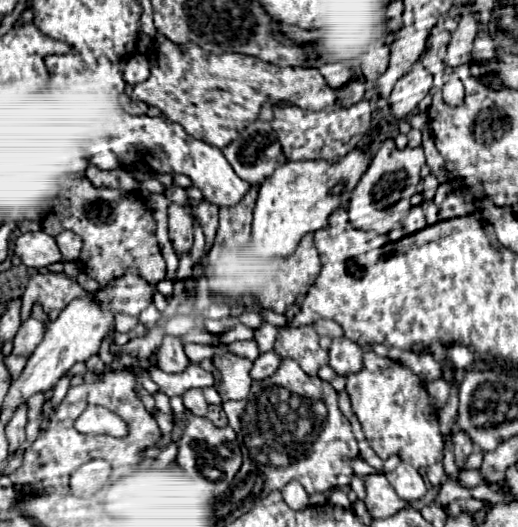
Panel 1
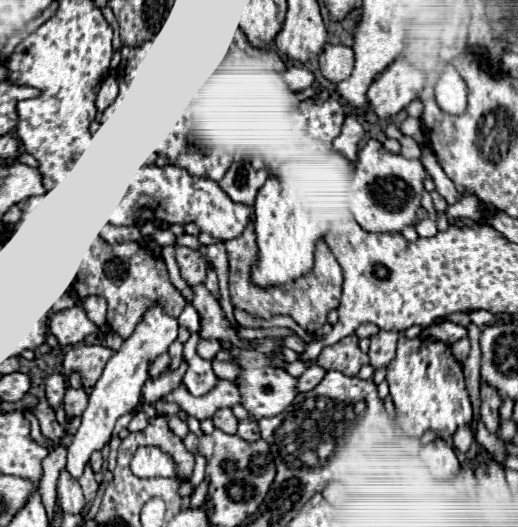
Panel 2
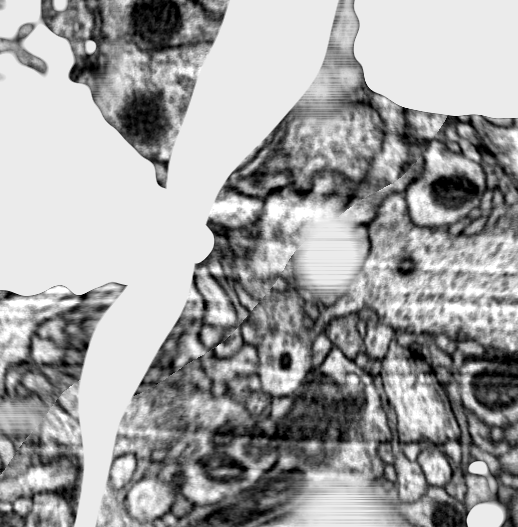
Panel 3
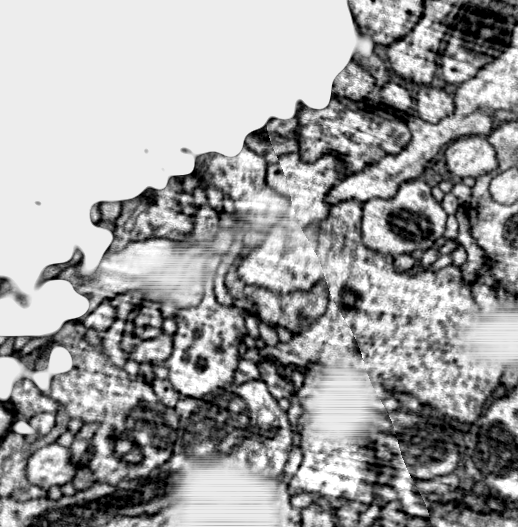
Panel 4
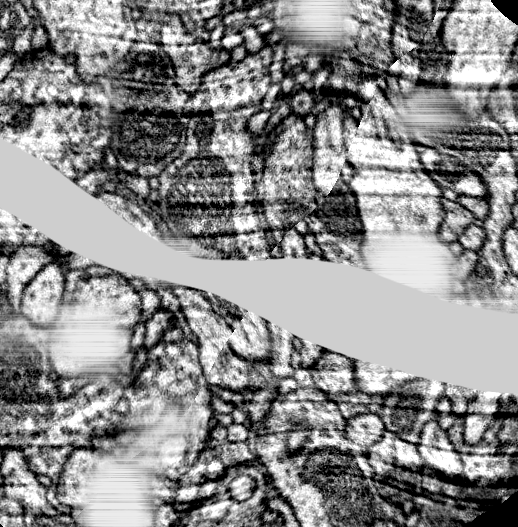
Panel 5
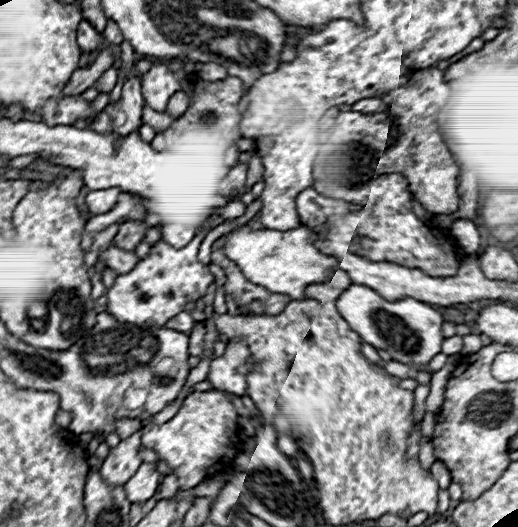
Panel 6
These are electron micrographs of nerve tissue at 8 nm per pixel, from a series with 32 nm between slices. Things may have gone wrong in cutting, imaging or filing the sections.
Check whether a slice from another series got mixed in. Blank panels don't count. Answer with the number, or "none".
5

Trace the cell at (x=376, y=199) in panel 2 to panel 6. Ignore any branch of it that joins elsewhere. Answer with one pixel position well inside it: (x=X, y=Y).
(x=405, y=333)

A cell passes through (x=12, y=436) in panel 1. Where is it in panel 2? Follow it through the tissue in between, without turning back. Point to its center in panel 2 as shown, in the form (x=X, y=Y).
(x=89, y=485)

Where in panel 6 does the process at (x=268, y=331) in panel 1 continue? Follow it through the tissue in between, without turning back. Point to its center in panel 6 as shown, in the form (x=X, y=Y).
(x=352, y=425)

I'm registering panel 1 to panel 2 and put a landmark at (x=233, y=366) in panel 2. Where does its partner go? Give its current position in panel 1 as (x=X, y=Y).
(x=201, y=348)

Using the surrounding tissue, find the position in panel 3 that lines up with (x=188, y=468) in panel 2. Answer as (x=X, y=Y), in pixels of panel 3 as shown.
(x=176, y=432)

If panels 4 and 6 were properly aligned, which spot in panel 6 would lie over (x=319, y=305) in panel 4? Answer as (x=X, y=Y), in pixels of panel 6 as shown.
(x=274, y=307)

